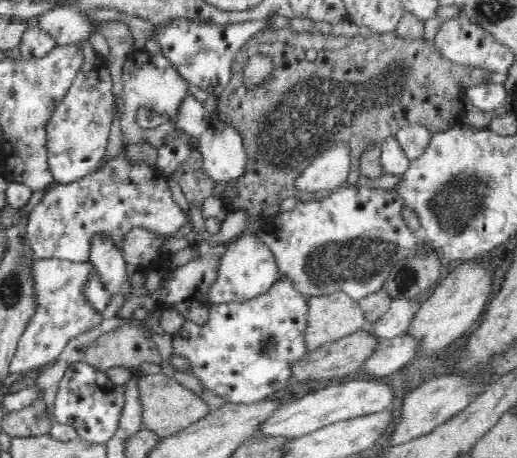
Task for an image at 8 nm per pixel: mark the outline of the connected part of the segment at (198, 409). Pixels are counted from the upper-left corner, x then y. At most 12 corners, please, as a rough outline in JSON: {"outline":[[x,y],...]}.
{"outline":[[164,374],[139,377],[145,427],[171,437],[210,407]]}

